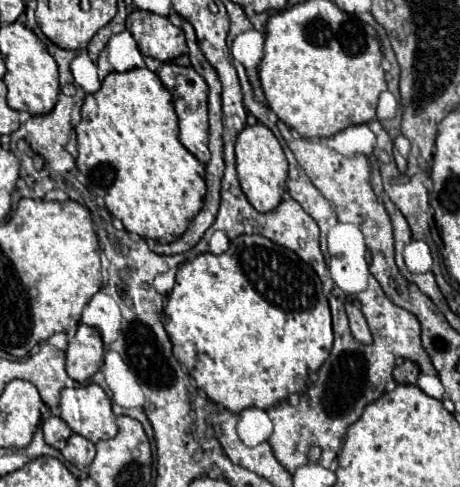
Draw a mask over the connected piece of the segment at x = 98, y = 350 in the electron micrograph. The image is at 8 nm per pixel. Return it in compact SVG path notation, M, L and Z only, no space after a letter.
M80 323L66 349L66 373L78 383L86 383L102 367L102 363L104 347L100 333Z

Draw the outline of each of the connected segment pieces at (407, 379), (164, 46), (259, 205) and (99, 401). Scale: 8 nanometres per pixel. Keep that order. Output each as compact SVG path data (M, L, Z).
M404 361L400 367L394 367L394 379L396 383L416 383L416 377L418 377L420 369L414 361Z
M136 9L128 15L126 29L136 39L142 55L154 57L162 63L174 61L186 51L184 31L168 17Z
M246 125L236 139L236 171L238 179L242 181L242 191L248 201L262 213L276 209L282 201L282 193L286 191L286 177L288 177L288 163L284 151L274 137L274 133L262 125Z
M96 383L62 389L60 417L74 433L86 437L92 443L110 439L118 431L110 397Z

